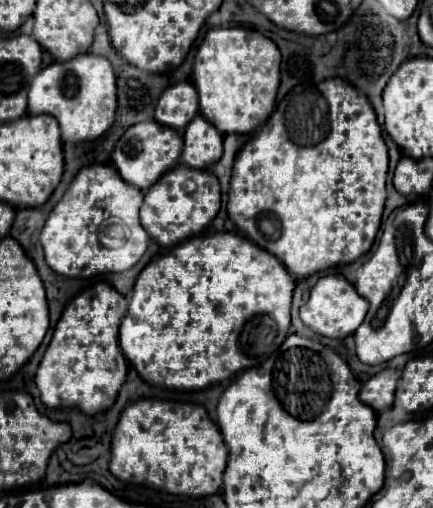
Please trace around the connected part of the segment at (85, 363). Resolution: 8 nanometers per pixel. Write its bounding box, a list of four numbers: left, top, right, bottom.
[35,285,129,415]

